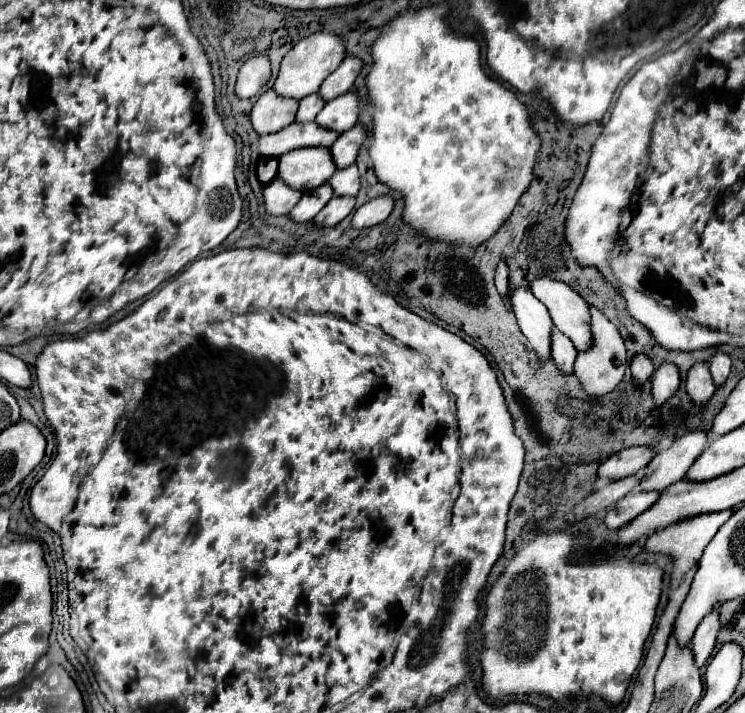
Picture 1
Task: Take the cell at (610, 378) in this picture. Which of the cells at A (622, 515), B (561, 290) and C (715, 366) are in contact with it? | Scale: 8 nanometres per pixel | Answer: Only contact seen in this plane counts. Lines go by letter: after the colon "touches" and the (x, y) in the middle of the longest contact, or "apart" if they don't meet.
A: apart
B: touches (591, 331)
C: apart

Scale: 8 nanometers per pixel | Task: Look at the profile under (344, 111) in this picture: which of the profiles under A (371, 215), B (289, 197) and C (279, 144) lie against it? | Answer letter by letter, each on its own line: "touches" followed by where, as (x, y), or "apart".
A: apart
B: apart
C: touches (325, 128)

